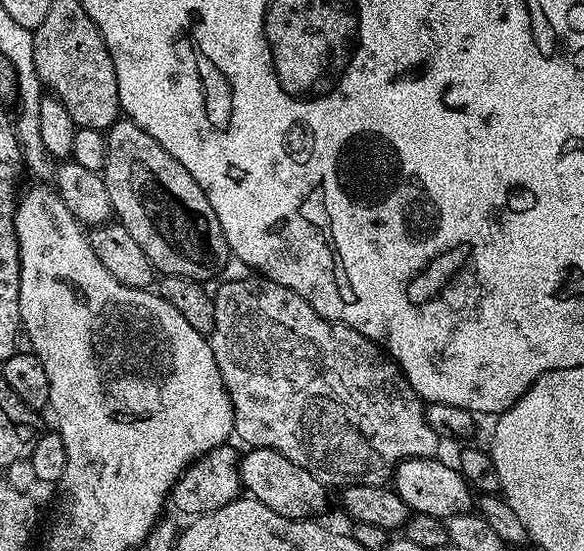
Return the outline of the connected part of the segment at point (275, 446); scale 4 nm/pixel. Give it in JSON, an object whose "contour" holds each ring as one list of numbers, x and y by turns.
{"contour":[[251,275,246,281,231,282,224,280,219,290,214,290,213,296,215,298,215,330,209,335,211,343,211,350,213,355,217,359,217,367,221,371,221,379,223,385,227,389,229,399,233,403,233,419,235,420,235,432,236,438,240,437,244,441,244,446,254,447,257,449,272,449,277,451,281,455,285,455,285,459,289,459,289,463,293,463,297,467,305,467,305,471,309,471,309,475,313,475,322,485,328,487,346,487,349,485,387,485,395,476,395,468,400,465,405,459,413,459,414,457,435,457,438,454,439,444,441,444,441,438,434,433,433,428,426,421,426,408,425,402,422,397,416,395,413,391,413,387,407,382,407,376,399,370,397,362,392,361,387,356,384,350,380,349,375,342,370,341,365,335,361,335,357,331,353,331,347,325,341,325,338,321,326,321,321,315,317,315,317,311,313,311,313,307,305,299,301,299,301,295,297,295,293,291,289,291,289,287,281,287,281,283,273,283,267,280,262,275]]}

